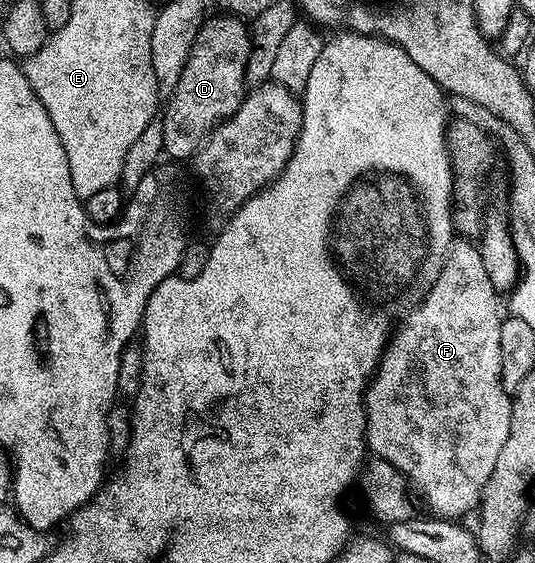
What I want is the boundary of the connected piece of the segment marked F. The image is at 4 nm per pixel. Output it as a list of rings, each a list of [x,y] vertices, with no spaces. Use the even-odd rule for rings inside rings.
[[[453,241],[448,258],[444,262],[442,272],[438,280],[430,288],[430,292],[418,305],[408,311],[406,317],[397,325],[393,335],[384,347],[384,355],[376,365],[376,372],[372,375],[372,381],[368,383],[368,389],[364,392],[364,415],[366,416],[366,428],[364,436],[366,446],[375,457],[394,464],[394,468],[409,484],[409,487],[433,510],[431,513],[440,520],[460,520],[463,514],[468,514],[477,509],[480,497],[484,495],[486,480],[490,480],[490,472],[494,472],[494,463],[498,461],[498,455],[502,444],[506,444],[506,435],[510,432],[510,412],[512,400],[509,391],[502,384],[502,324],[504,318],[500,314],[502,310],[501,295],[490,284],[490,275],[486,267],[482,265],[482,256],[479,249],[471,241]]]

